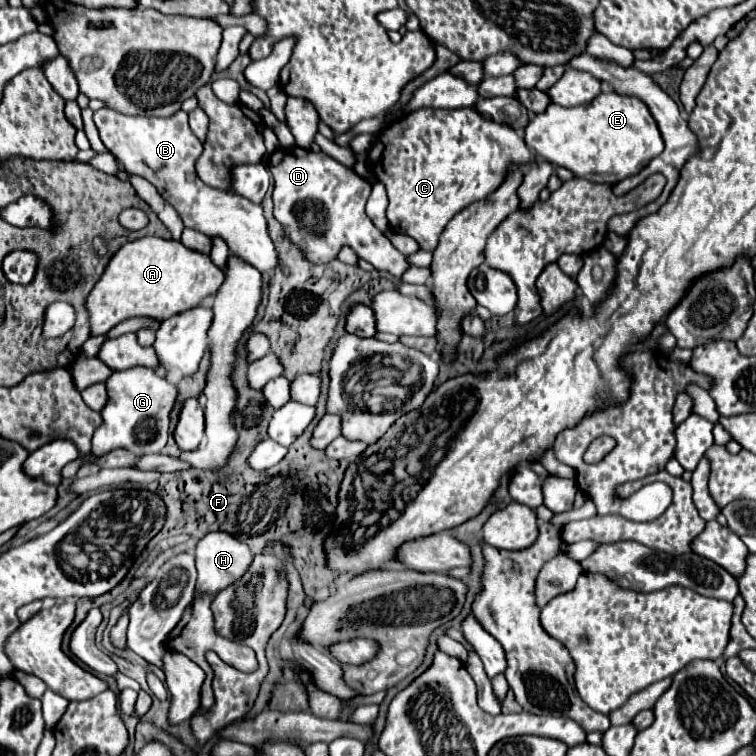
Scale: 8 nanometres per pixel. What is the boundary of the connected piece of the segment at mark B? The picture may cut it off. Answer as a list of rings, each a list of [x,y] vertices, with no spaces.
[[[102,108],[94,112],[94,124],[100,140],[116,156],[116,160],[122,162],[130,174],[138,174],[154,184],[160,196],[176,208],[186,228],[198,230],[206,236],[224,238],[234,254],[242,254],[242,258],[260,272],[272,272],[278,266],[278,252],[268,236],[262,206],[246,202],[246,198],[238,198],[236,194],[210,188],[198,178],[194,164],[202,154],[202,142],[192,134],[186,112],[178,110],[168,118],[146,118]]]

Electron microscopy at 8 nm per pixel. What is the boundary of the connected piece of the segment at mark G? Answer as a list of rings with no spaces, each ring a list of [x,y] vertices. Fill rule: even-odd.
[[[134,366],[128,370],[118,370],[106,380],[108,404],[102,408],[104,424],[94,432],[92,452],[102,456],[118,446],[144,456],[160,452],[168,440],[170,412],[174,408],[178,388],[162,378],[154,368]]]

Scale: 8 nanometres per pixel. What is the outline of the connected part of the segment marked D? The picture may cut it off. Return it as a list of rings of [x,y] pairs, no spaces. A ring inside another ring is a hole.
[[[276,148],[268,158],[268,170],[274,178],[274,216],[284,226],[286,236],[312,262],[330,262],[342,246],[350,246],[356,256],[368,260],[376,270],[400,278],[408,268],[408,258],[370,222],[364,212],[372,184],[354,174],[344,164],[324,152],[306,148]]]

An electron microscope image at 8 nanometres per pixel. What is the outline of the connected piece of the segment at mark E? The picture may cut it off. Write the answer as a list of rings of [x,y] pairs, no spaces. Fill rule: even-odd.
[[[602,92],[594,102],[582,106],[564,108],[550,104],[546,112],[530,116],[524,140],[542,160],[568,168],[574,176],[602,180],[604,184],[616,184],[638,174],[664,146],[660,130],[644,102],[616,92]]]

